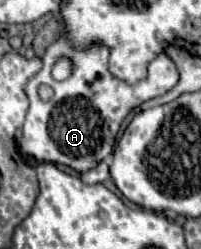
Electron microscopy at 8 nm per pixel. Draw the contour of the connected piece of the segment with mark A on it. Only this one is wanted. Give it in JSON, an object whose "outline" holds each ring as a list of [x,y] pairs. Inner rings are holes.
{"outline":[[[66,34],[58,36],[42,56],[42,70],[28,82],[26,94],[30,98],[30,108],[24,122],[24,136],[18,142],[24,154],[34,156],[38,162],[54,162],[66,164],[78,172],[86,172],[96,168],[96,164],[112,154],[116,134],[120,130],[122,120],[130,110],[140,106],[142,102],[164,96],[178,82],[178,70],[174,62],[166,54],[158,54],[148,64],[148,74],[142,82],[130,86],[120,78],[114,78],[108,70],[110,50],[106,46],[92,42],[88,48],[74,48]],[[60,56],[68,56],[74,62],[74,72],[68,80],[56,82],[50,76],[54,62]],[[48,84],[54,88],[54,96],[48,102],[42,102],[38,96],[38,86]]]}

